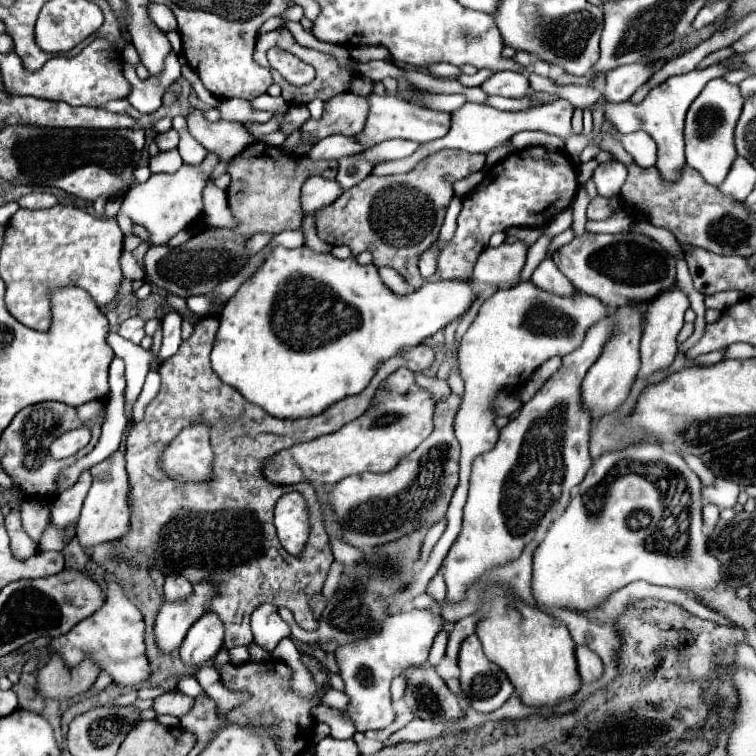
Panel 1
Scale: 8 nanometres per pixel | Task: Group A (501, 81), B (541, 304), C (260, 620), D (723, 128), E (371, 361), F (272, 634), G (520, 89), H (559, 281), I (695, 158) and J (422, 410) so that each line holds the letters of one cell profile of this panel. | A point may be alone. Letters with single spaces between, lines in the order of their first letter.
A G
B
C F
D I
E
H
J

